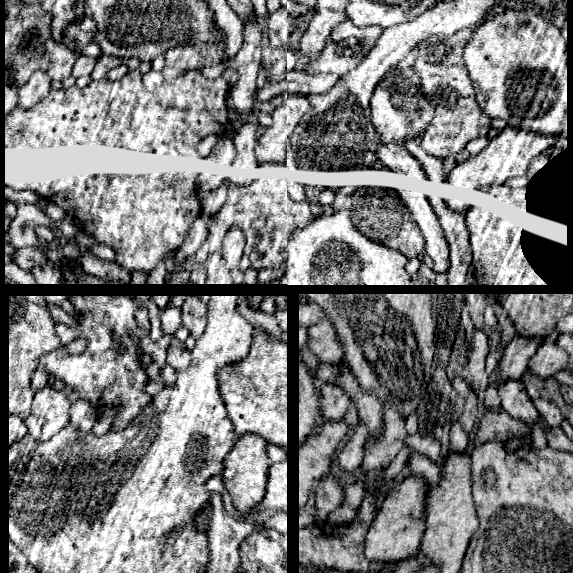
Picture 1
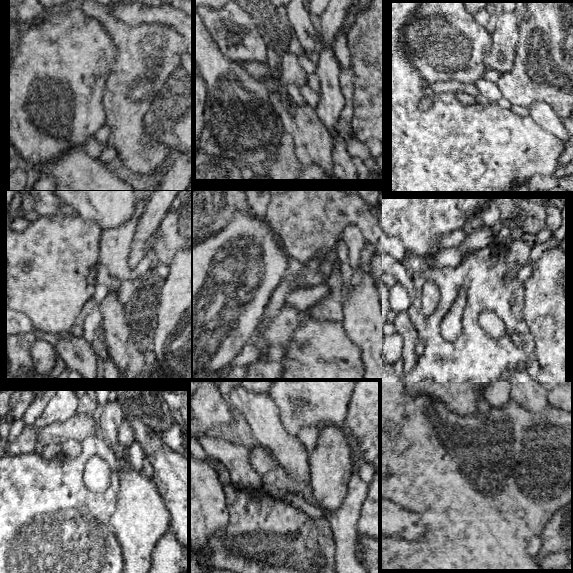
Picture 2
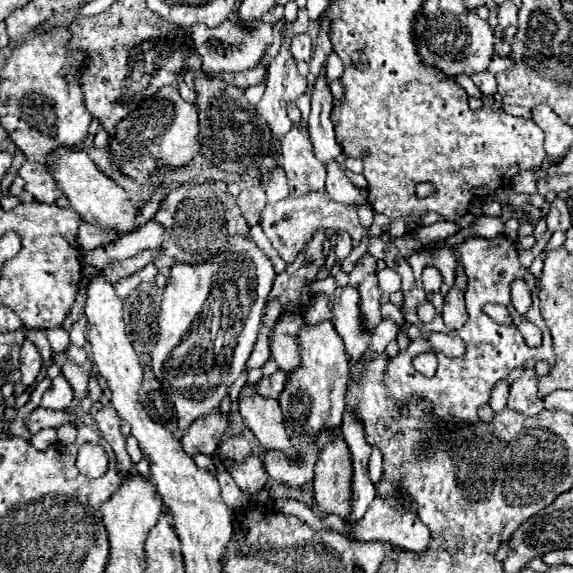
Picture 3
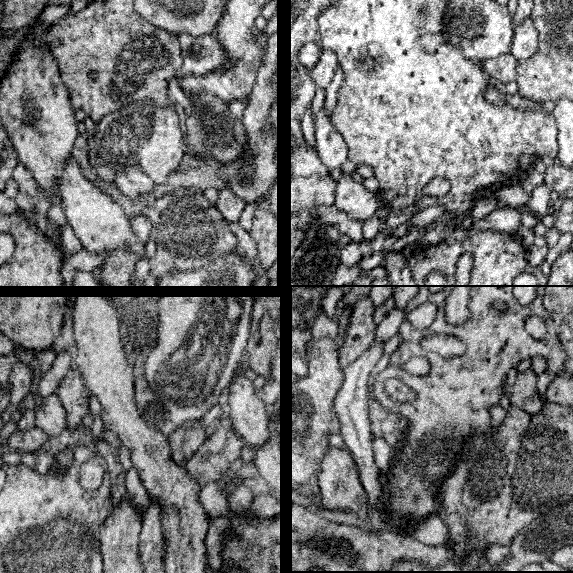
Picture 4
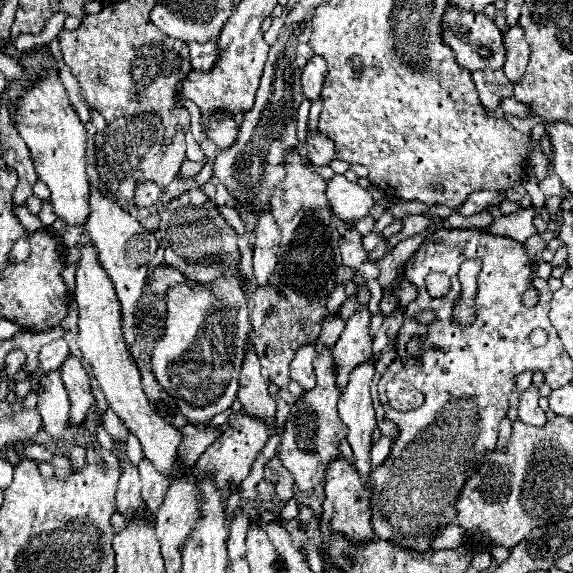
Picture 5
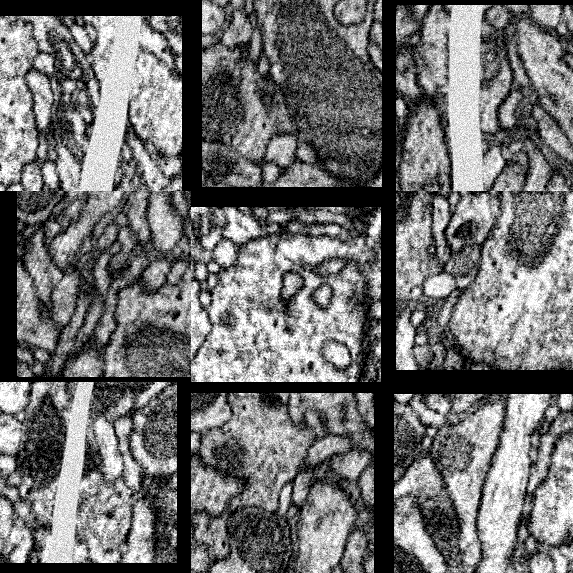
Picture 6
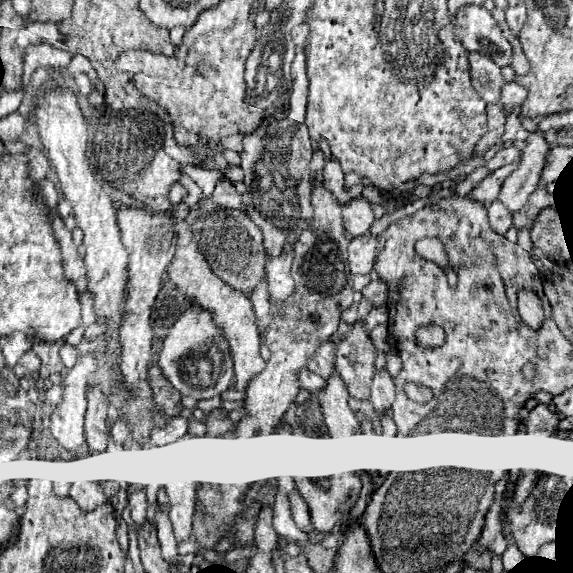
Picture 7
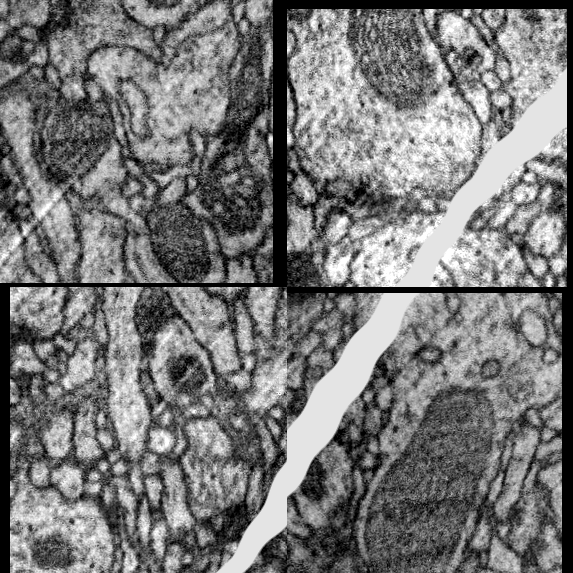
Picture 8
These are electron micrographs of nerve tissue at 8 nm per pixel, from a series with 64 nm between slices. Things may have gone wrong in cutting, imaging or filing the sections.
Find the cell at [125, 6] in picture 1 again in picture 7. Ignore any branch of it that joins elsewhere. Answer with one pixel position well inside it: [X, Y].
[477, 29]

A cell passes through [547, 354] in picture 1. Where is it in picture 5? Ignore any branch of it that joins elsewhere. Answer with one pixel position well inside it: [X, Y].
[16, 359]

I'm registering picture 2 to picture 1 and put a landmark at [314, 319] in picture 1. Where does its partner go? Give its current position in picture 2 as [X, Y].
[282, 299]

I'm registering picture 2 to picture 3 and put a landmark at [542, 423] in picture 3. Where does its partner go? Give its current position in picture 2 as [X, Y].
[549, 422]

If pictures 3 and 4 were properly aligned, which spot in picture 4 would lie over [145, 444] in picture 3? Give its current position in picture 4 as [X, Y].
[136, 450]

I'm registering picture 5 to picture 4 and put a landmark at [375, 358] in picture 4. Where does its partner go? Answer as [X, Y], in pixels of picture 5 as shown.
[380, 359]

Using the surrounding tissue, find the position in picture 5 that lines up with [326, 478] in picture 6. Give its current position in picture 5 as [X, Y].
[48, 88]

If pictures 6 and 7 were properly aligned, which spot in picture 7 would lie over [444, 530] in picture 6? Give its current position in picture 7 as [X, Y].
[160, 317]

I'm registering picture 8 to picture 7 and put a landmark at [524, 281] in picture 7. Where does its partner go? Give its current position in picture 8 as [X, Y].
[530, 303]

